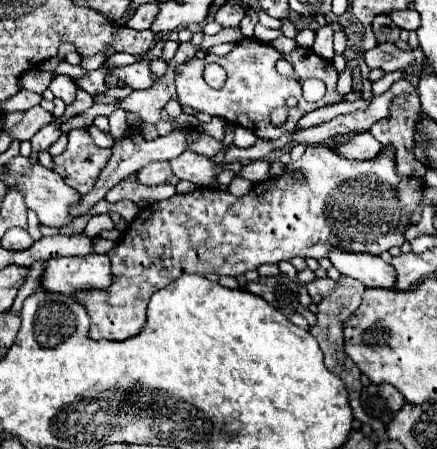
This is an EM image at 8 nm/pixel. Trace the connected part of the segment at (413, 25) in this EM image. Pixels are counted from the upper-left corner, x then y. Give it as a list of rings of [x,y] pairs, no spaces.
[[[405,9],[405,11],[391,11],[389,13],[391,21],[399,27],[399,29],[407,29],[407,31],[415,31],[419,25],[419,13],[415,9]]]

